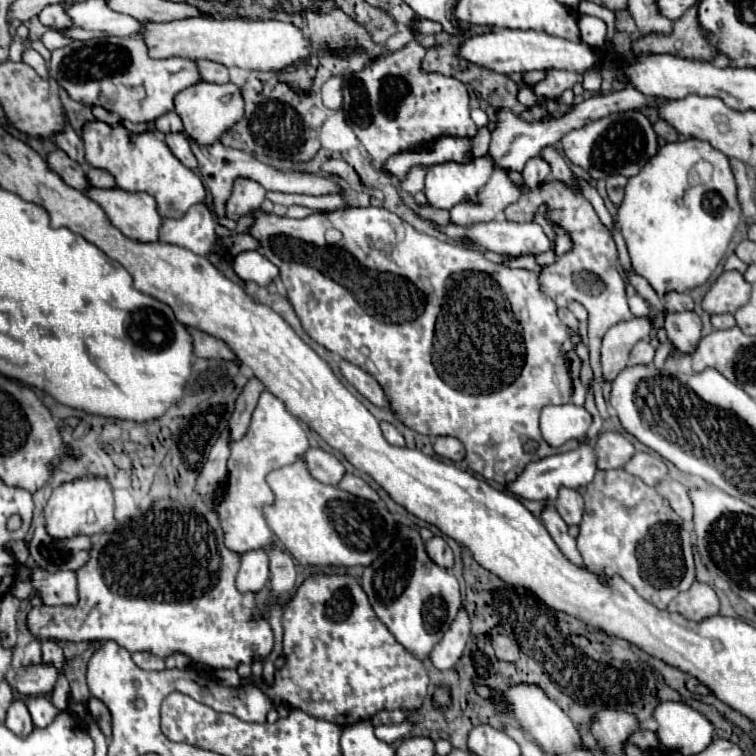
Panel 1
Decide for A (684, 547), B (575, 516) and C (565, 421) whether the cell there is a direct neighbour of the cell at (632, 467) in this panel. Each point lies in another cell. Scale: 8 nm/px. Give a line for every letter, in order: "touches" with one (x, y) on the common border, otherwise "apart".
A: touches (637, 476)
B: apart
C: apart

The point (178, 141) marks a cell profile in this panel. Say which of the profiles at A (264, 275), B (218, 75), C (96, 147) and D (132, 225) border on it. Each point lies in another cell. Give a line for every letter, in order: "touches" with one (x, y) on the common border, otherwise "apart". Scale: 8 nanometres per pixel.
A: apart
B: apart
C: touches (176, 156)
D: apart

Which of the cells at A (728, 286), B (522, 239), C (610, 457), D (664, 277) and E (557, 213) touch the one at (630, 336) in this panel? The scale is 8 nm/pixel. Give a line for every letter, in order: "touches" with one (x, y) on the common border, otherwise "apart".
A: apart
B: apart
C: apart
D: apart
E: touches (602, 343)

